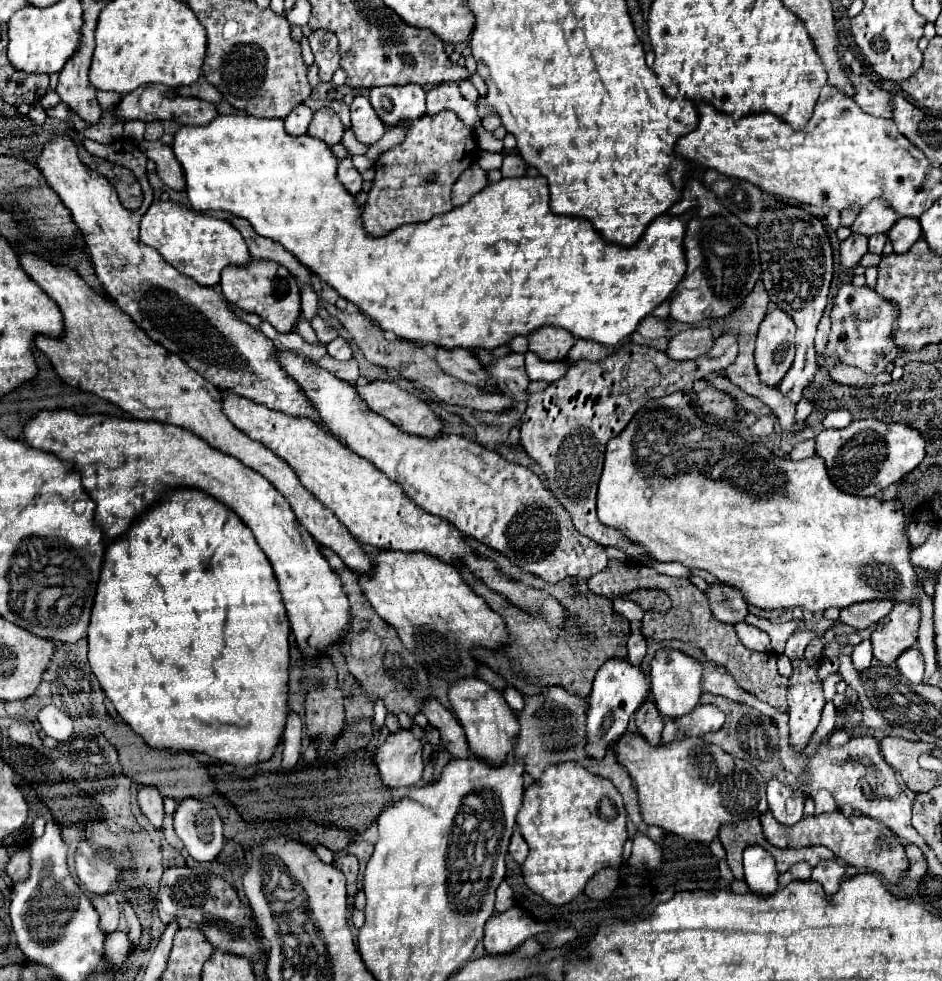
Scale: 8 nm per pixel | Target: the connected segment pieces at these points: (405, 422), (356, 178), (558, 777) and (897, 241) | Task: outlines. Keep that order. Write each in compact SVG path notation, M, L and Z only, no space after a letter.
M374 380L368 382L364 386L354 384L356 392L360 394L360 398L368 404L368 408L372 412L378 412L380 416L384 416L386 420L390 420L392 424L400 426L402 430L414 432L416 436L436 436L442 432L442 422L436 418L436 414L430 410L430 406L426 402L422 402L420 398L408 394L406 390L398 388L394 382L384 382L384 380Z
M350 158L340 160L340 164L338 164L338 180L344 184L344 188L352 196L356 196L362 190L362 176L358 174L358 170L354 168L354 164L352 164Z
M576 762L546 768L542 778L524 790L522 810L518 814L518 828L530 846L528 858L522 866L524 882L532 892L556 906L570 902L578 892L582 892L586 882L600 868L618 868L622 864L622 846L628 838L626 810L622 804L622 796L618 794L614 784L608 778L588 772Z
M900 218L888 232L888 238L894 244L894 252L902 254L912 248L914 242L922 238L922 226L918 218Z

